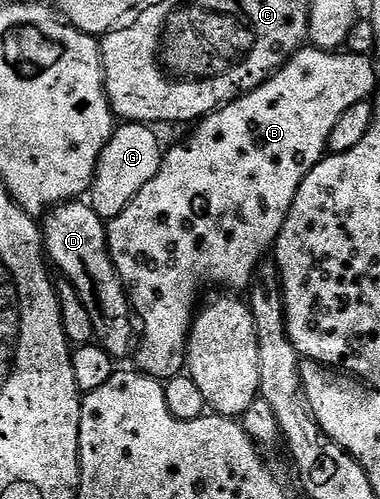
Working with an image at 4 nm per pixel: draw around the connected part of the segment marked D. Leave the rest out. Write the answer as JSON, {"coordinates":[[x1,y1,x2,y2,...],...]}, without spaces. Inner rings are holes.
{"coordinates":[[73,201,70,203,62,203,52,208,47,215,43,216,42,219,42,234,44,237,44,250,46,252,47,258,50,260,51,266,56,267,58,270,64,274,63,278,72,286,72,288,78,293,78,297,82,301,82,305,86,305,86,313,90,313,90,321,94,321,94,339,99,346,102,346,106,349,106,353,110,353,114,357,120,357,133,350,134,339,132,343,132,319,134,323,134,312,132,310,131,304,128,301,127,292,124,290,123,284,120,281,120,278,116,275,116,270,112,264,112,258,108,253,108,236,106,232,106,223,105,220,98,217,98,213,93,207,91,207,87,202,84,201]]}

